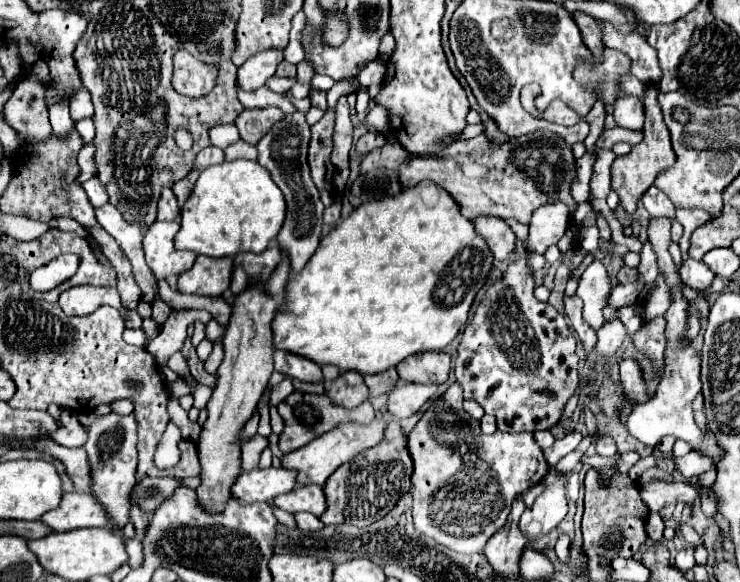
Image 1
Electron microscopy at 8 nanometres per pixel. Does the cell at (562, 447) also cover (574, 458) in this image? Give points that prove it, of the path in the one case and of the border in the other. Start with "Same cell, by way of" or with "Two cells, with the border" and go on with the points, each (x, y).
Two cells, with the border (554, 467), (567, 454), (577, 449)

